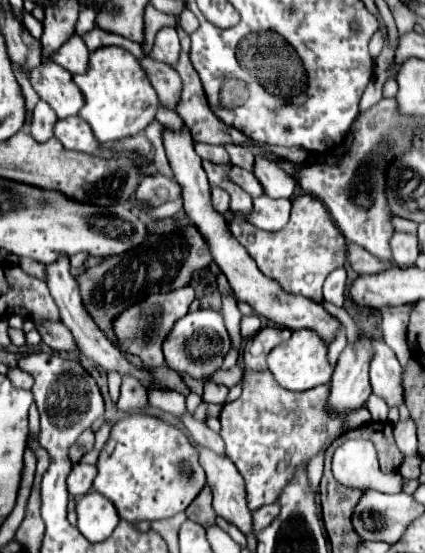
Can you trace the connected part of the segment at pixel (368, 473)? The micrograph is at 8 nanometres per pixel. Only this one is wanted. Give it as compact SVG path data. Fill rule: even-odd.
M347 439L335 449L333 473L341 485L357 489L375 489L381 493L399 493L403 477L399 473L381 473L375 445L369 439Z

